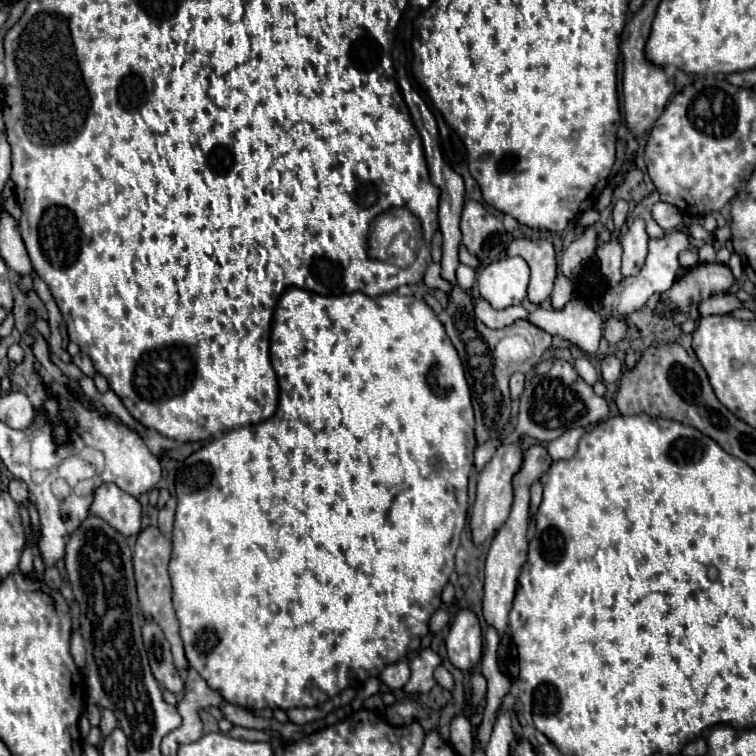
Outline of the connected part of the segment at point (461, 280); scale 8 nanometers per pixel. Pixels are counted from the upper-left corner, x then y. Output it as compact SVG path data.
M459 265L459 269L457 269L459 287L463 287L465 291L471 291L473 281L475 281L475 269L469 267L469 265Z

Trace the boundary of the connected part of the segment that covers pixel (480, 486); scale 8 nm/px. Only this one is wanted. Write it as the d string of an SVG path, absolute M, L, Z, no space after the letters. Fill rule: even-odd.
M511 443L511 445L501 445L497 449L497 453L493 455L493 459L485 465L485 469L479 473L477 479L477 501L473 505L471 511L471 539L475 545L481 545L483 541L491 539L499 527L507 521L509 511L511 511L511 503L513 503L513 485L511 485L511 477L515 471L519 471L523 461L523 453L519 443Z

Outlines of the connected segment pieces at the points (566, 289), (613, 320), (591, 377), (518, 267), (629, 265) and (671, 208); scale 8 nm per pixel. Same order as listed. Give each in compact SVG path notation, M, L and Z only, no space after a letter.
M558 273L551 294L551 307L555 311L563 309L563 305L571 299L571 291L573 291L573 281L567 279L565 275L559 275Z
M607 317L607 321L603 323L603 337L615 345L619 343L629 331L629 321L623 317Z
M577 357L575 359L575 369L577 369L577 373L589 383L589 385L593 385L597 379L599 379L599 373L597 373L597 369L593 367L593 363L587 359L587 357Z
M503 257L487 265L479 277L479 293L495 309L519 305L527 297L529 267L519 257Z
M637 217L633 221L633 237L623 237L621 273L625 277L635 275L639 271L639 267L643 267L643 261L647 257L647 241L649 241L649 235L645 231L645 221L641 217Z
M659 201L659 203L655 203L655 207L653 207L653 219L655 219L665 231L669 231L669 229L675 229L675 227L681 227L683 213L681 213L675 205Z

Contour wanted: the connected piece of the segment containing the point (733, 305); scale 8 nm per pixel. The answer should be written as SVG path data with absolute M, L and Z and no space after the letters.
M733 291L723 293L723 295L715 295L715 299L709 299L707 303L703 303L703 307L699 307L701 315L727 315L735 309L745 309L745 303L737 299L737 295Z

